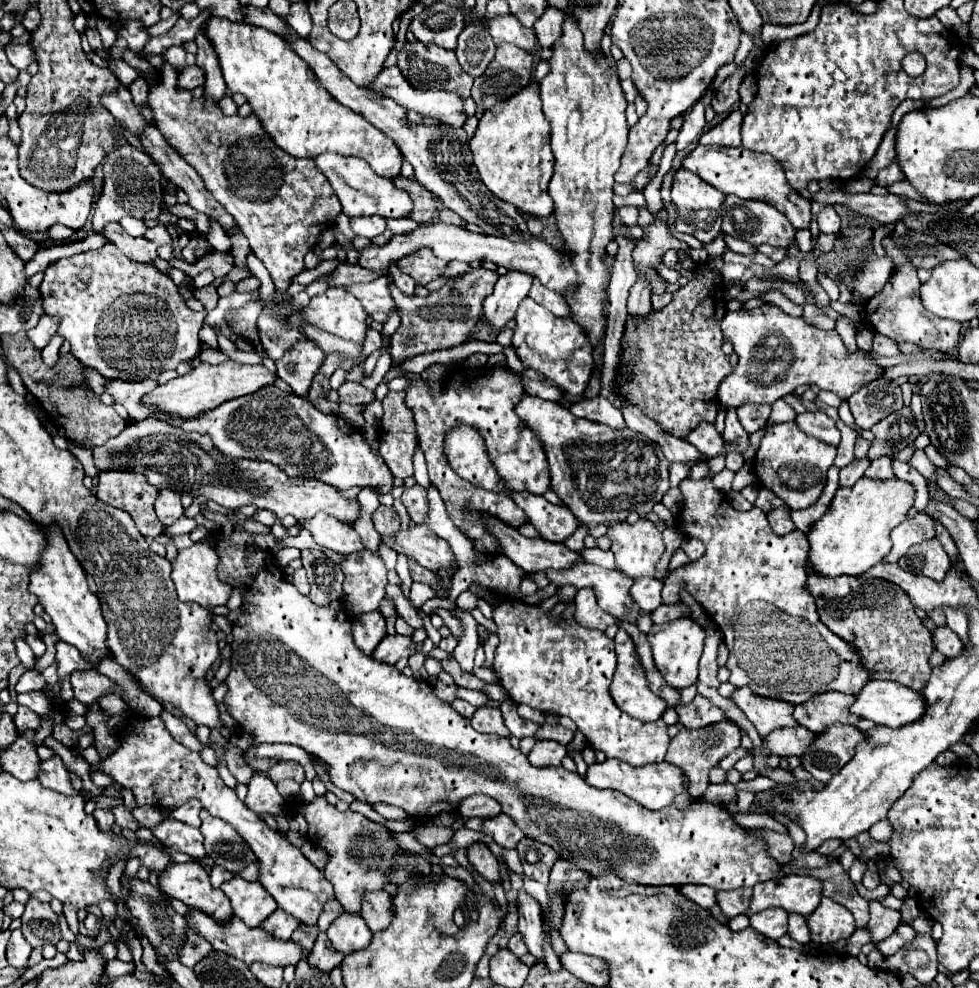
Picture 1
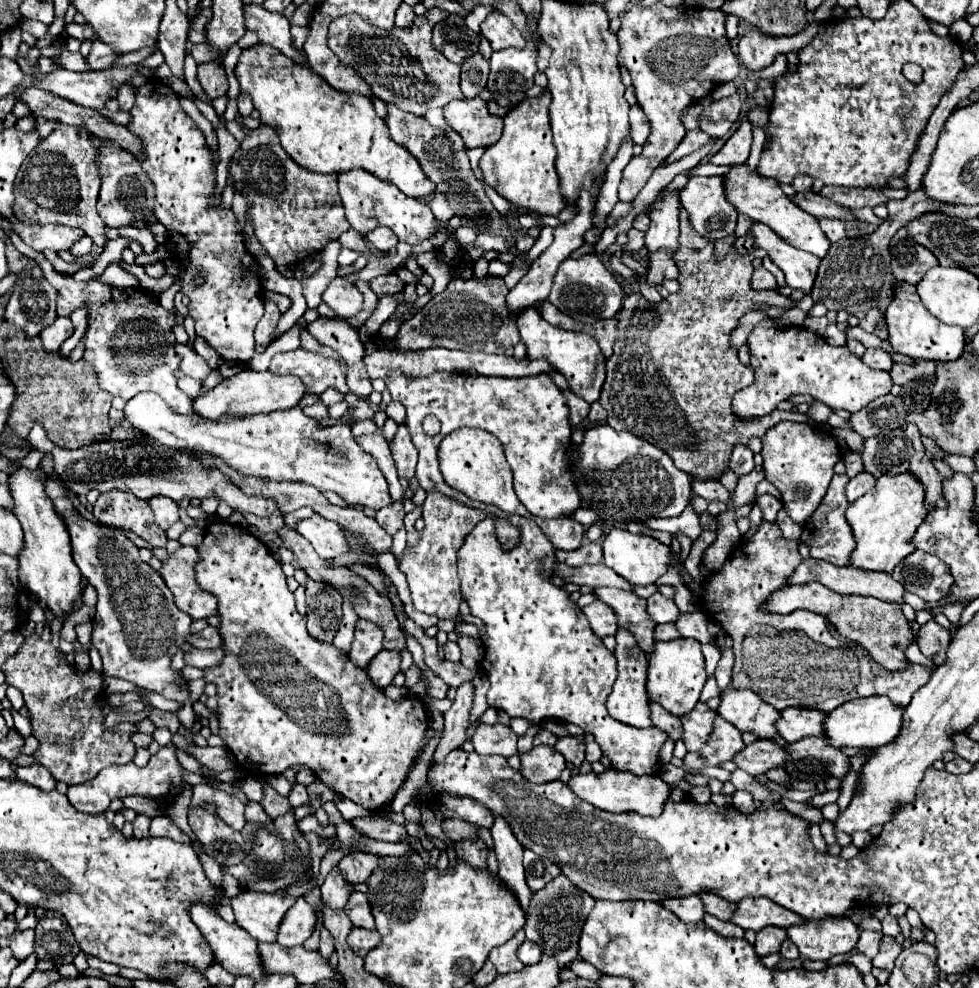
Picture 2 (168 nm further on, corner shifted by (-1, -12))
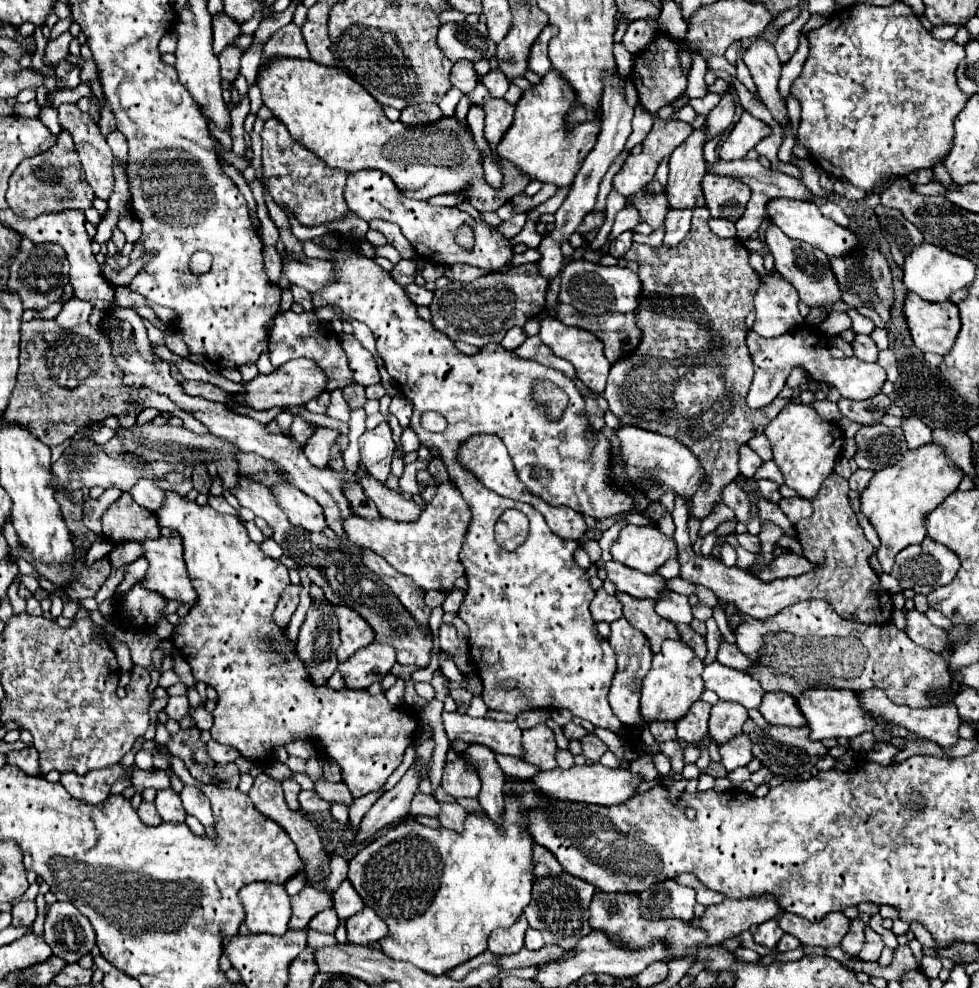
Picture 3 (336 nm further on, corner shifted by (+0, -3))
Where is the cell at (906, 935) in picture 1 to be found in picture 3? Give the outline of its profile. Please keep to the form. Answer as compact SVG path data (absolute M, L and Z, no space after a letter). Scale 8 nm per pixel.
M871 927L865 929L865 939L867 939L867 943L865 943L863 951L859 953L859 959L861 961L877 961L881 951L883 951L883 947L885 947L885 943L881 941L881 937Z

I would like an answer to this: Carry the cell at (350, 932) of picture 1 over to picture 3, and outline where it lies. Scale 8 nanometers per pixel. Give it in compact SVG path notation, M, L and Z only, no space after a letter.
M365 907L357 915L349 917L345 923L347 927L347 941L349 943L359 943L359 945L371 945L377 943L387 935L387 925L381 917L371 907Z

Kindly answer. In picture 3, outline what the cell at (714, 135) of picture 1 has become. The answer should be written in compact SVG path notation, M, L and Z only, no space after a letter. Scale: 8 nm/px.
M747 111L741 115L741 119L735 123L733 131L727 135L727 139L719 147L719 159L733 161L743 159L749 149L753 149L763 137L767 137L771 131L765 127L763 121L755 119Z

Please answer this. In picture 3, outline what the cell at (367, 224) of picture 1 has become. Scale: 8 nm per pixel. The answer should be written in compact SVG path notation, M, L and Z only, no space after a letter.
M369 221L369 227L383 233L387 237L387 241L401 253L403 259L413 259L417 255L415 249L409 245L409 241L405 239L405 235L401 233L401 229L395 223L391 223L391 221Z

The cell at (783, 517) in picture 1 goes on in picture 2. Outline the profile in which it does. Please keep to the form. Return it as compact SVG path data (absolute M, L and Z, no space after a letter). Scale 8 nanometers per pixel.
M784 508L778 512L778 520L776 520L776 522L778 522L778 526L780 526L780 530L782 530L782 534L784 534L786 538L790 538L790 540L800 540L802 526L796 524L794 520L790 520L790 516L786 514Z

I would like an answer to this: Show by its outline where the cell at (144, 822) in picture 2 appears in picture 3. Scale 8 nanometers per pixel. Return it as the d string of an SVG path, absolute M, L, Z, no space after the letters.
M141 803L137 815L139 815L139 819L141 819L145 825L159 825L159 823L161 823L161 819L159 819L153 803Z

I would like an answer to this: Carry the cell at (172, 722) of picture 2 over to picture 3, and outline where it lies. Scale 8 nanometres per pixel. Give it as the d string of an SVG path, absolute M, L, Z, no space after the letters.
M169 697L169 717L175 721L181 721L187 715L189 715L187 697Z

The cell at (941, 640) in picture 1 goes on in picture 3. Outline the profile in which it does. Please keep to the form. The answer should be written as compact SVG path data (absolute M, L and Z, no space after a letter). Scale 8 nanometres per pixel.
M907 611L907 635L913 643L933 651L933 653L945 653L947 649L947 631L935 627L925 613L919 611Z

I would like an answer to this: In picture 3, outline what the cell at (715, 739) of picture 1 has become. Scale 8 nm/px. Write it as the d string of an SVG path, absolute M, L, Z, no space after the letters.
M717 701L711 709L711 723L709 723L709 737L723 745L731 737L741 735L741 727L747 721L747 711L739 703L725 703Z

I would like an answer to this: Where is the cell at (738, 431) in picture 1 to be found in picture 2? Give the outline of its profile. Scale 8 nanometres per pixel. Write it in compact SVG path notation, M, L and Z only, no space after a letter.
M738 444L732 452L732 458L730 458L730 468L736 472L736 476L744 476L744 474L750 474L754 470L754 454L750 448Z

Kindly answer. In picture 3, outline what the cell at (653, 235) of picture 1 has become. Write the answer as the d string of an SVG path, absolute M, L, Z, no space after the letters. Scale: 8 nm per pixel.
M703 129L693 131L669 159L669 179L665 185L665 197L669 209L695 209L703 205L701 197L701 175L707 173L703 159L705 145Z

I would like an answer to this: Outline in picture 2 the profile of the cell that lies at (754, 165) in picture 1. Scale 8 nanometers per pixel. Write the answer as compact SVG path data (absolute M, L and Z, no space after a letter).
M734 166L728 174L726 174L726 194L728 200L736 206L738 212L748 214L754 222L762 222L766 226L770 226L782 240L786 240L790 246L806 250L816 254L818 258L824 258L828 254L830 248L830 240L826 238L826 234L822 232L818 220L814 216L810 216L808 212L804 212L802 208L798 208L778 186L778 182L774 178L764 178L760 176L756 170L750 170L748 166Z

